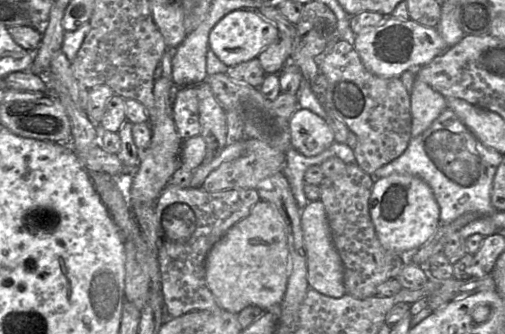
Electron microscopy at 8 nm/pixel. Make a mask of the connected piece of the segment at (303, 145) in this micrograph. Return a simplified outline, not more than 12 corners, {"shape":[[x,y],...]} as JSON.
{"shape":[[297,108],[289,119],[292,147],[305,157],[335,140],[327,121]]}

